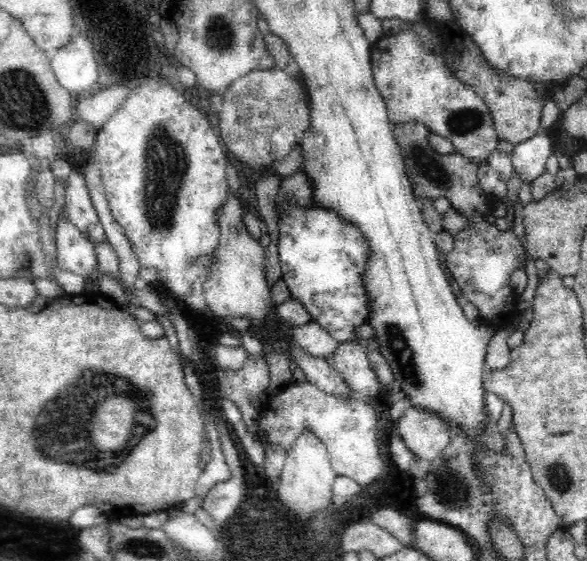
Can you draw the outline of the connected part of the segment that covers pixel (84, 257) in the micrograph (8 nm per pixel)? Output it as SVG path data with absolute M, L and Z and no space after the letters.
M59 211L55 241L57 241L57 265L63 271L77 273L83 277L97 275L95 243L89 241L71 221L67 221L63 211Z

